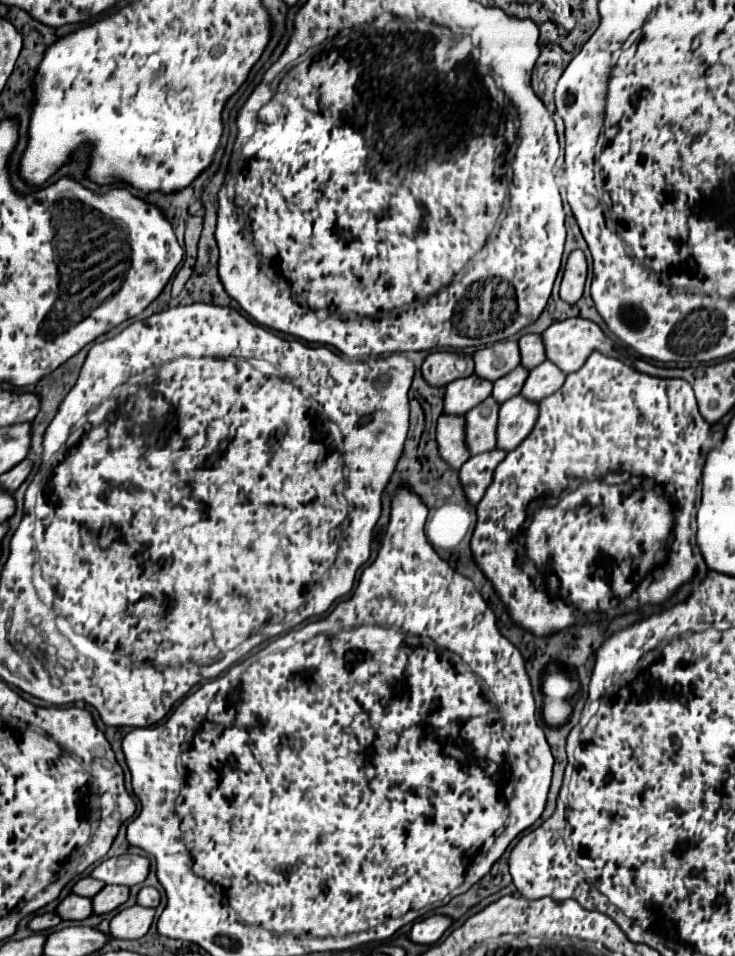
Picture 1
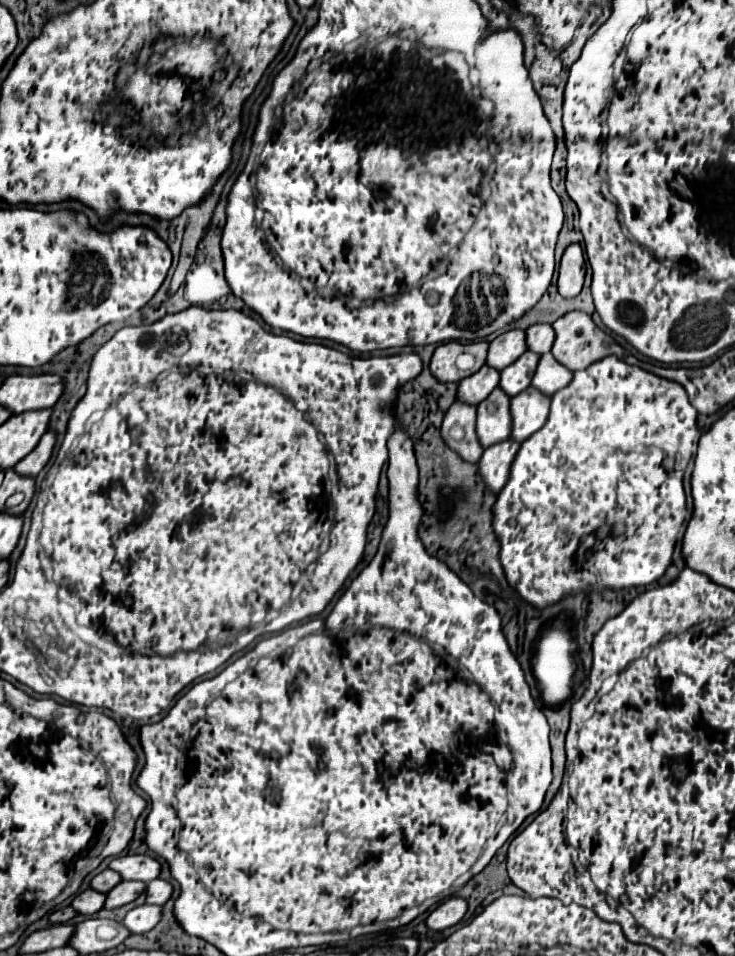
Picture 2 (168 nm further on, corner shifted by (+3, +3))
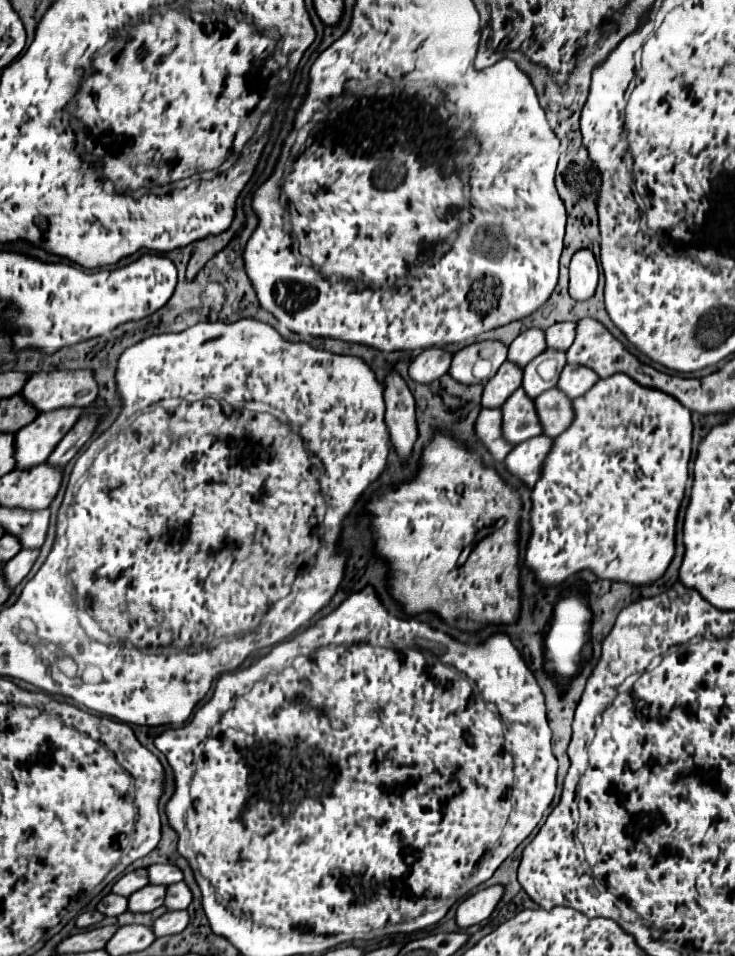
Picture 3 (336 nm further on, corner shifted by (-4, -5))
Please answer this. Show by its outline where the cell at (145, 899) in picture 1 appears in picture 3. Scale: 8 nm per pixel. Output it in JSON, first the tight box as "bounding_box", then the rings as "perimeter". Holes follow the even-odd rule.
{"bounding_box":[164,882,192,910],"perimeter":[[[184,882],[178,884],[170,884],[166,888],[166,898],[164,898],[164,906],[168,910],[186,910],[188,904],[192,902],[192,894],[188,890],[188,886]]]}

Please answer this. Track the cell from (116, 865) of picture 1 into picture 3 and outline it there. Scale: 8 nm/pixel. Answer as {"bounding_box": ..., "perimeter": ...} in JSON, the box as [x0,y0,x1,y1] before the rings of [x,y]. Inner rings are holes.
{"bounding_box":[146,864,182,886],"perimeter":[[[152,864],[146,870],[148,870],[150,884],[170,886],[170,884],[182,880],[182,870],[178,866],[174,866],[174,864]]]}

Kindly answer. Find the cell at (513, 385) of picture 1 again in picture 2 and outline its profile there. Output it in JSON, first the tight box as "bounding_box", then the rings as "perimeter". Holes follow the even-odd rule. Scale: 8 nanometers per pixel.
{"bounding_box":[499,350,539,396],"perimeter":[[[527,350],[519,360],[515,360],[511,366],[507,366],[505,370],[501,370],[501,382],[499,386],[509,394],[515,396],[519,392],[523,392],[533,378],[533,370],[537,368],[539,362],[539,354]]]}

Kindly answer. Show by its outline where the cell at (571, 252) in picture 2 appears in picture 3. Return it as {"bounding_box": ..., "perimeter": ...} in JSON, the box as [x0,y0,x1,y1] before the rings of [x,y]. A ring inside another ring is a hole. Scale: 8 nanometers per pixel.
{"bounding_box":[570,250,598,300],"perimeter":[[[578,250],[570,262],[570,296],[574,296],[574,300],[588,300],[594,296],[596,284],[598,264],[592,250]]]}

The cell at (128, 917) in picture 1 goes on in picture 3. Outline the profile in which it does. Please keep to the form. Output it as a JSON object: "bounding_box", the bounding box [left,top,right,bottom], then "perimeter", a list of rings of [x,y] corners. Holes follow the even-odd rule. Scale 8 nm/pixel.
{"bounding_box":[152,910,188,936],"perimeter":[[[186,910],[166,912],[154,920],[152,932],[154,932],[154,936],[172,936],[172,934],[182,932],[186,926],[188,926],[188,912]]]}

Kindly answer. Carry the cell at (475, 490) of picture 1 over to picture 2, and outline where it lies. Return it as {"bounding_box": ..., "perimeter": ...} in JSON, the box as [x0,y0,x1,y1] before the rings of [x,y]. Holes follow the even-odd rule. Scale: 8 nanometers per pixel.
{"bounding_box":[479,440,519,492],"perimeter":[[[503,440],[499,444],[493,444],[485,448],[481,460],[479,460],[479,470],[483,480],[493,492],[499,492],[509,478],[511,464],[515,460],[515,454],[519,452],[519,442],[515,440]]]}

